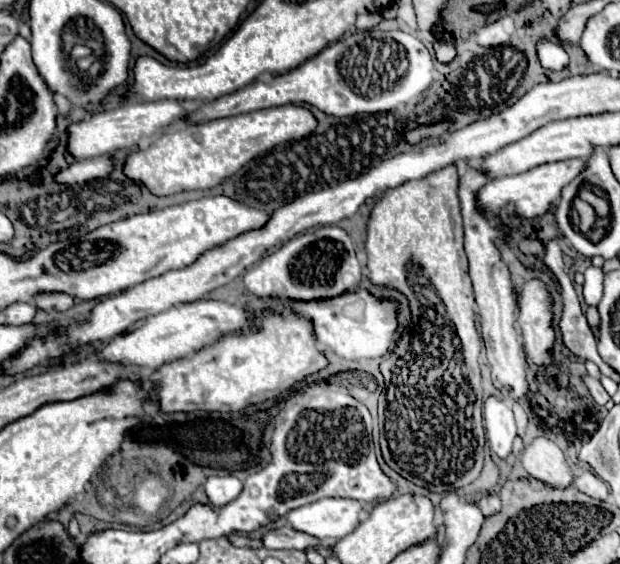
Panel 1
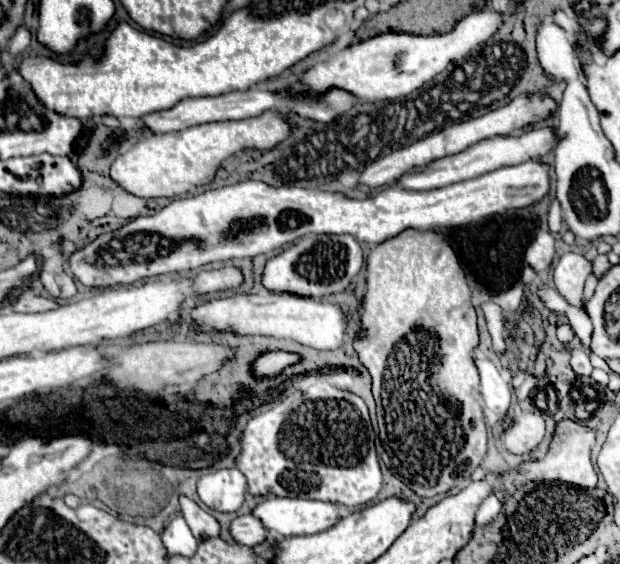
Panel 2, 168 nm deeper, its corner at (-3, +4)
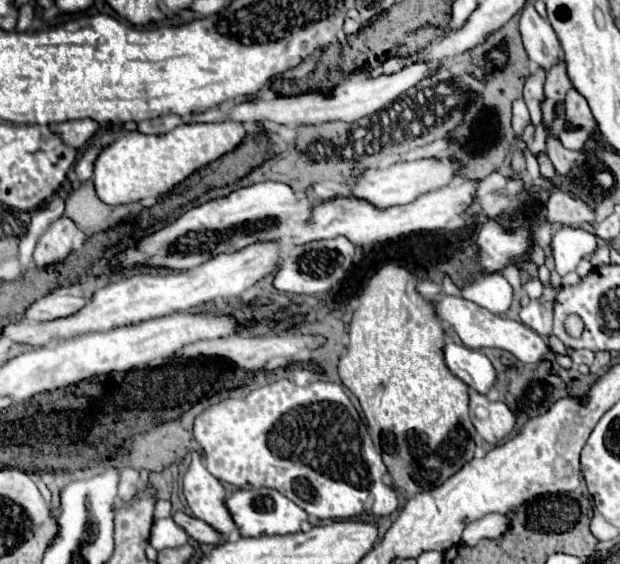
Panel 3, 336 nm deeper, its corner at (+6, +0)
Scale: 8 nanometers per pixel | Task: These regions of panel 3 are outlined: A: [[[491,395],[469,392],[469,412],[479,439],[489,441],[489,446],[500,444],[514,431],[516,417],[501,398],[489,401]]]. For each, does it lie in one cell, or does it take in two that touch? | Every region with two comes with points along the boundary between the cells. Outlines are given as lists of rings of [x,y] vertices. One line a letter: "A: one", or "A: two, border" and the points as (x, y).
A: one

